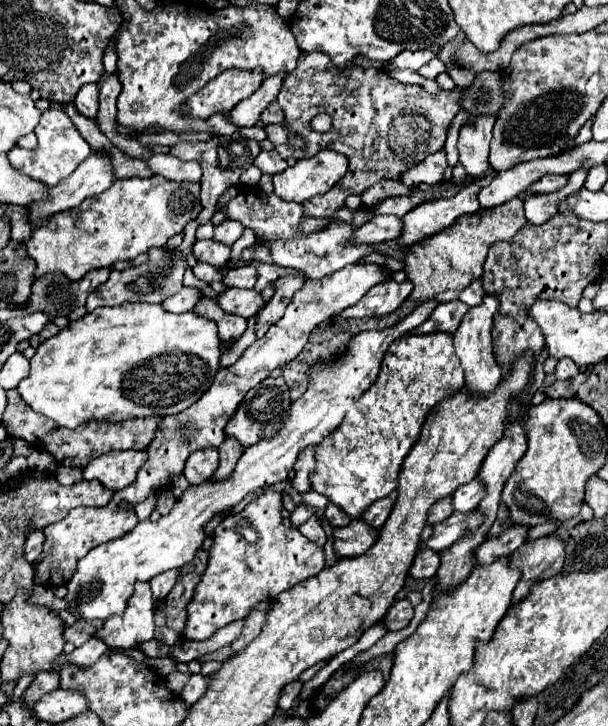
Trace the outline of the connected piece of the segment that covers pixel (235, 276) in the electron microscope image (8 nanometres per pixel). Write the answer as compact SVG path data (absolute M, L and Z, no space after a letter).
M239 267L239 269L229 269L227 277L225 277L225 285L227 287L243 287L243 289L253 289L255 281L257 281L257 269L255 267Z

